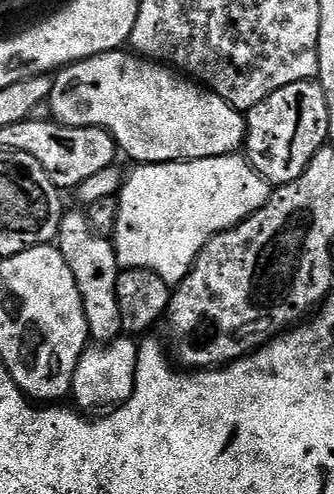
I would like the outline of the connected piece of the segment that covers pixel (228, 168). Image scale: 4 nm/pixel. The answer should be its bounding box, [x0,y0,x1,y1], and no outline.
[111,153,271,288]

